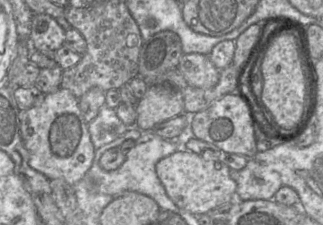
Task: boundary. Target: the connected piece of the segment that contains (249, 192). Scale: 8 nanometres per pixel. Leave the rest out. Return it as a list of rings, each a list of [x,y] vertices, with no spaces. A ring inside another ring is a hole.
[[[254,158],[241,170],[230,170],[230,177],[237,184],[238,201],[271,200],[283,186],[279,173]]]

